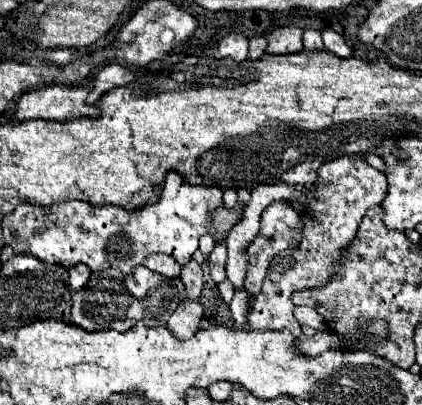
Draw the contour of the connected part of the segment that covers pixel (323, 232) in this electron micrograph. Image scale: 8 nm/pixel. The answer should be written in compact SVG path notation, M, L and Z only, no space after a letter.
M343 156L333 162L327 162L319 168L319 182L311 188L319 200L307 204L307 212L303 212L303 240L299 244L299 250L293 254L285 254L279 260L271 262L271 268L267 272L267 278L263 282L263 290L257 294L253 306L248 313L247 320L250 330L265 332L265 330L287 330L295 336L295 348L303 356L317 356L329 348L341 348L343 342L337 334L319 332L315 336L305 336L301 332L301 324L293 316L294 304L291 301L293 292L309 290L315 286L325 286L335 274L337 268L345 260L345 252L349 244L357 238L357 228L365 212L381 204L385 200L387 192L387 180L385 174L381 174L377 168L369 166L365 160L355 156Z

